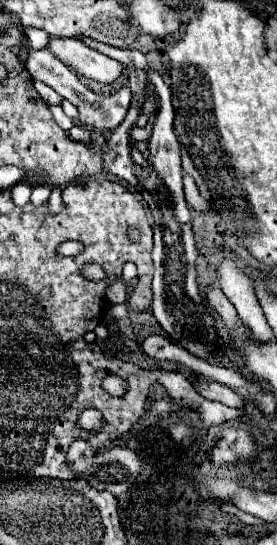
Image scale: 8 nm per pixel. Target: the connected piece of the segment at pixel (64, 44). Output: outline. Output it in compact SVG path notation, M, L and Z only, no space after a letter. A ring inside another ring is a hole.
M50 37L50 43L46 49L50 53L54 53L64 65L68 65L76 75L94 79L98 83L116 81L124 69L124 65L120 65L118 61L84 45L84 41L80 41L76 37L72 37L72 39Z

